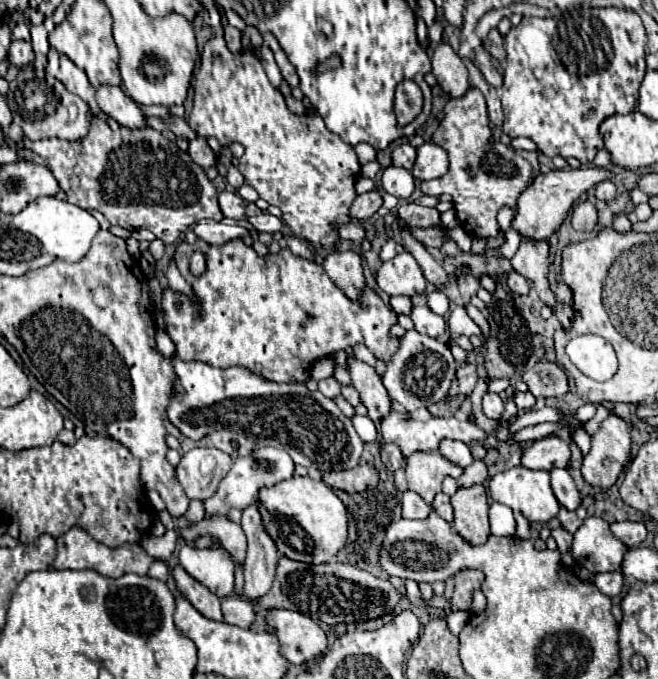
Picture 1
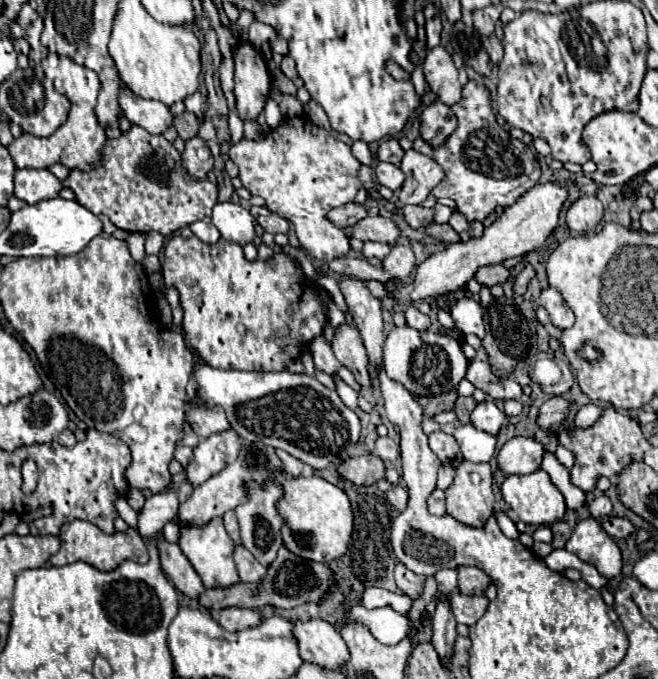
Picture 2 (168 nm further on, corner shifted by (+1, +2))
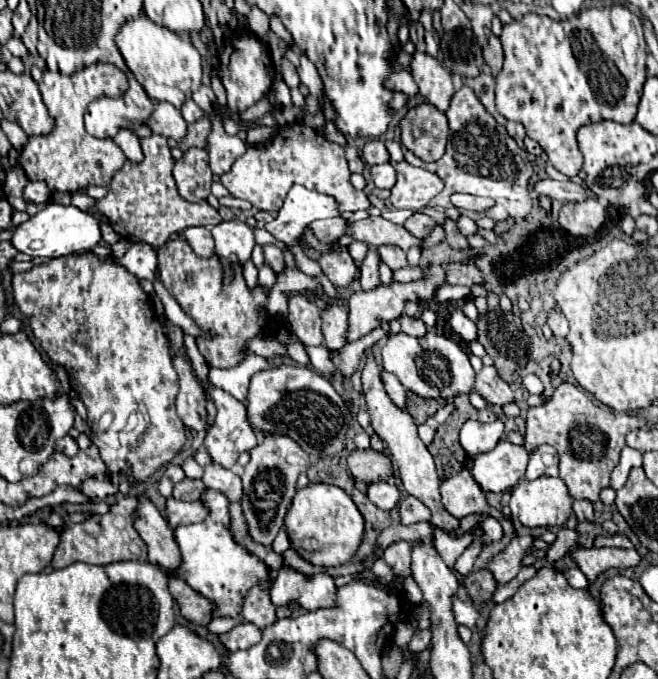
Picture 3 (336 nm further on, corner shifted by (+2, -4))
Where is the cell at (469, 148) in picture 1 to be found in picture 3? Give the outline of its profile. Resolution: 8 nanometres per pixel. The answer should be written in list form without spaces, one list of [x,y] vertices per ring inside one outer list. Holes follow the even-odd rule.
[[[462,86],[460,90],[454,92],[452,100],[450,100],[450,108],[444,112],[448,118],[448,142],[446,142],[446,152],[440,160],[424,164],[418,156],[414,156],[412,152],[404,152],[404,158],[408,164],[412,166],[422,166],[424,170],[430,170],[434,174],[440,176],[440,180],[444,182],[444,190],[440,192],[440,196],[436,196],[430,206],[442,206],[446,208],[450,204],[450,194],[454,192],[466,192],[466,194],[482,194],[488,196],[492,200],[496,200],[494,208],[482,212],[482,214],[472,214],[472,212],[464,212],[464,216],[470,218],[480,218],[480,216],[488,216],[496,222],[506,220],[506,218],[516,218],[522,220],[528,216],[530,208],[532,208],[532,198],[528,194],[528,178],[530,172],[526,170],[526,158],[524,158],[524,150],[516,144],[516,140],[506,132],[506,128],[502,124],[498,124],[494,120],[492,114],[488,114],[488,110],[484,110],[482,102],[476,98],[474,90],[468,86]]]

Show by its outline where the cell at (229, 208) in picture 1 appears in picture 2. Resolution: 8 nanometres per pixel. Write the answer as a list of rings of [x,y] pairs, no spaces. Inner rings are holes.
[[[217,202],[213,206],[211,222],[221,232],[221,238],[229,242],[239,242],[241,246],[251,242],[255,236],[255,218],[241,204]]]

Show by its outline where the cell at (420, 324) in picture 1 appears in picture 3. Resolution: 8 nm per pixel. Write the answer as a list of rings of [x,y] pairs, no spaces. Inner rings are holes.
[[[406,314],[400,316],[400,324],[402,324],[402,332],[404,334],[410,334],[410,336],[416,336],[416,338],[422,338],[426,334],[426,326],[420,318],[410,318]]]

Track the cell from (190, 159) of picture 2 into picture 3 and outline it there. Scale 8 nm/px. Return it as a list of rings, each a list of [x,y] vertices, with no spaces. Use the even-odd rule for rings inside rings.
[[[190,148],[174,166],[174,180],[178,194],[188,202],[202,202],[210,196],[212,170],[208,166],[208,152]]]

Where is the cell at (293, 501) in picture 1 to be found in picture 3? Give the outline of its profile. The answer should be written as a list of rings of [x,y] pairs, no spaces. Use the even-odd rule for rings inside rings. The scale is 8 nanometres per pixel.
[[[308,484],[306,488],[298,488],[292,500],[286,514],[286,532],[292,548],[302,558],[310,560],[314,566],[332,568],[354,558],[364,536],[364,516],[342,488],[330,484]]]

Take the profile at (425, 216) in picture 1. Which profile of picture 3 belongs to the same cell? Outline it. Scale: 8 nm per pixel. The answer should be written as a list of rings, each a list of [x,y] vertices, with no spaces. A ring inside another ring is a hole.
[[[422,212],[412,214],[412,216],[404,222],[404,228],[406,228],[410,234],[414,234],[416,238],[426,238],[426,236],[434,230],[434,226],[436,226],[436,222],[434,222],[430,216],[422,214]]]

